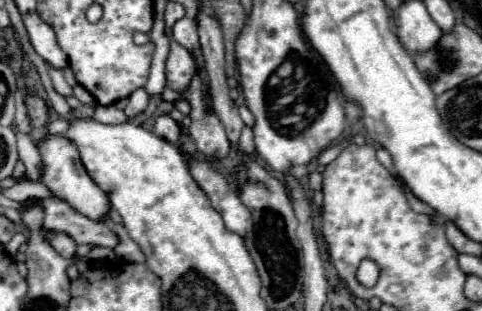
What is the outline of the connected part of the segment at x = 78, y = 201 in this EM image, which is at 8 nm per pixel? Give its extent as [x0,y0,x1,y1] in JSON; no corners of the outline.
[27,95,109,219]

